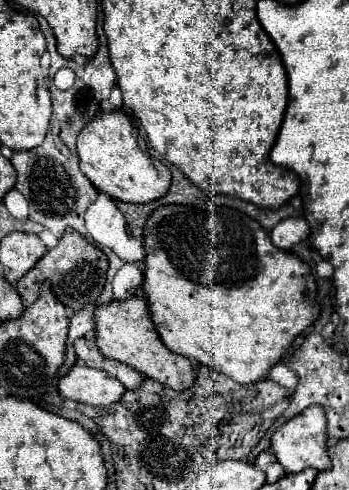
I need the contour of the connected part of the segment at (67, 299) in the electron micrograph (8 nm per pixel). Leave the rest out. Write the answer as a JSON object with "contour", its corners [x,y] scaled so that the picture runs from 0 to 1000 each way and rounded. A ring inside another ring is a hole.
{"contour":[[[192,469],[186,482],[175,486],[169,502],[140,510],[112,535],[106,543],[72,559],[49,580],[49,596],[60,600],[72,624],[95,620],[112,608],[112,588],[129,571],[140,571],[163,596],[163,608],[181,616],[186,629],[198,629],[198,637],[226,637],[238,633],[249,620],[272,620],[284,600],[295,596],[295,580],[307,567],[307,522],[278,510],[266,498],[255,498],[232,478],[221,478],[215,469]]]}

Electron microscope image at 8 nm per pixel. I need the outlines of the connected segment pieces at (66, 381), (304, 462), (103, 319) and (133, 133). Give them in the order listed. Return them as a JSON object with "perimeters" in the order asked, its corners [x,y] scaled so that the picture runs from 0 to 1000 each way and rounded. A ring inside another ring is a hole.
{"perimeters":[[[[215,743],[203,759],[169,776],[169,800],[175,808],[215,820],[261,829],[318,829],[347,816],[358,788],[307,759],[284,759],[244,743]]],[[[885,829],[874,841],[822,857],[822,865],[794,873],[777,898],[777,922],[788,922],[794,939],[805,943],[822,967],[857,963],[868,955],[903,955],[903,959],[948,955],[948,935],[937,922],[937,853],[926,829]]],[[[381,604],[352,616],[324,612],[301,624],[284,624],[272,637],[272,657],[278,657],[278,706],[295,718],[295,727],[358,739],[364,747],[398,755],[410,767],[427,767],[507,800],[536,796],[559,784],[564,776],[559,751],[547,747],[542,731],[513,727],[473,710],[438,665],[427,624],[410,604]]],[[[347,224],[284,229],[284,237],[272,237],[272,245],[226,273],[221,310],[232,327],[232,351],[284,392],[301,392],[324,408],[421,416],[467,404],[484,392],[484,343],[461,339],[461,331],[444,331],[421,306],[398,298],[393,261],[381,257],[381,245]]]]}

